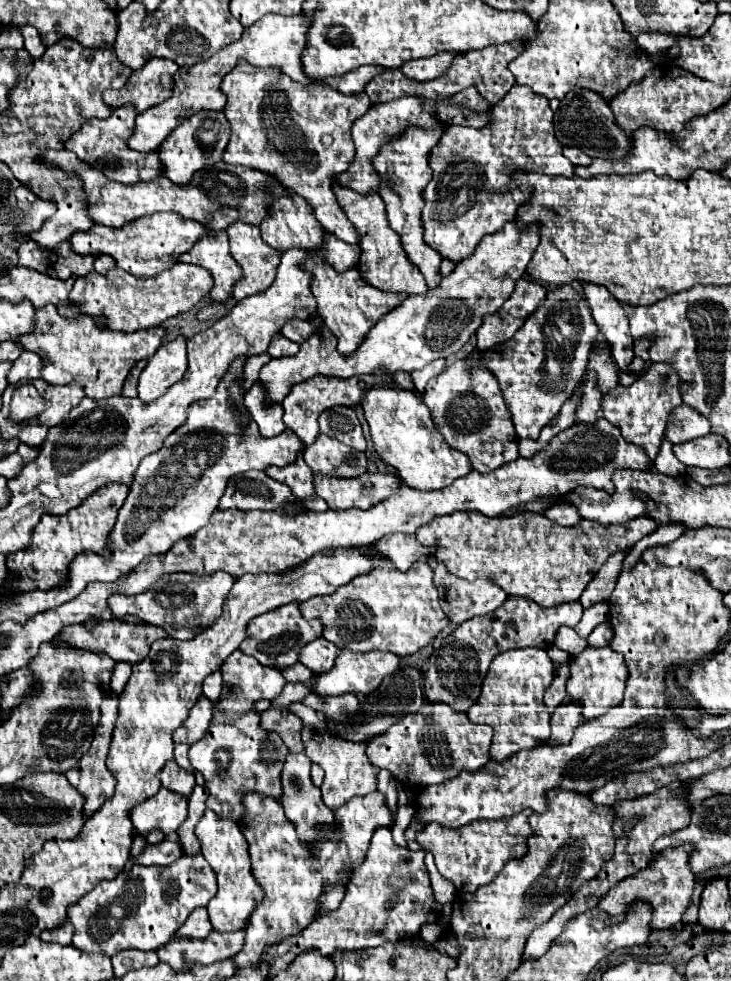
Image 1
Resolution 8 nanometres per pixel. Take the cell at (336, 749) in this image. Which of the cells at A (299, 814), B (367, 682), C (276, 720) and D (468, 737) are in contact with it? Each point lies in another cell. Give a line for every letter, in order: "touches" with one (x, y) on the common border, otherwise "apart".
A: touches (324, 801)
B: apart
C: touches (302, 739)
D: touches (368, 757)

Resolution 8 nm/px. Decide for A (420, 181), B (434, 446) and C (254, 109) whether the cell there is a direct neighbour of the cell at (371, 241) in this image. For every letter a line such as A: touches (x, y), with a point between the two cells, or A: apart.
A: touches (401, 242)
B: apart
C: touches (344, 212)

